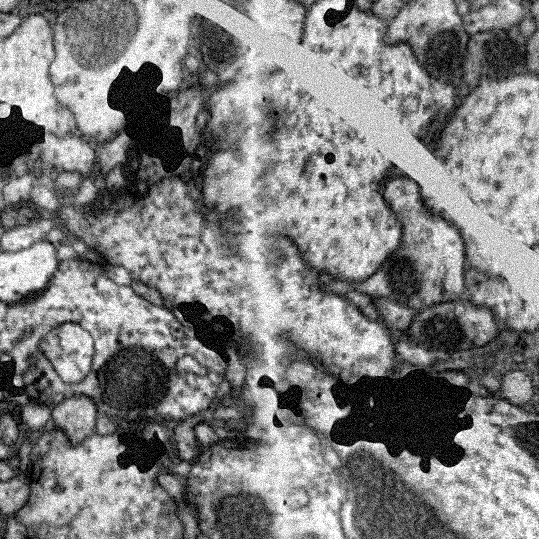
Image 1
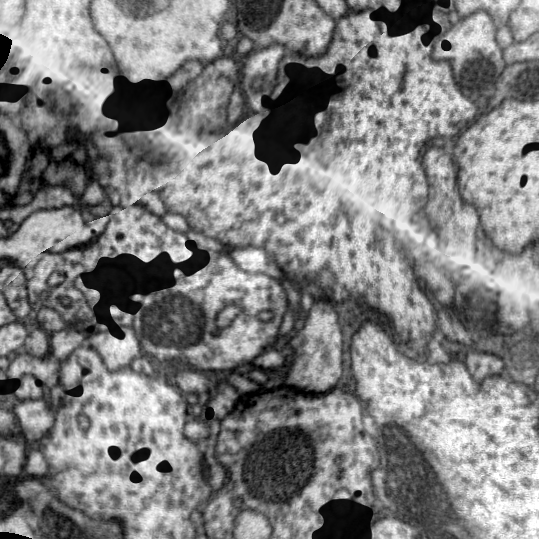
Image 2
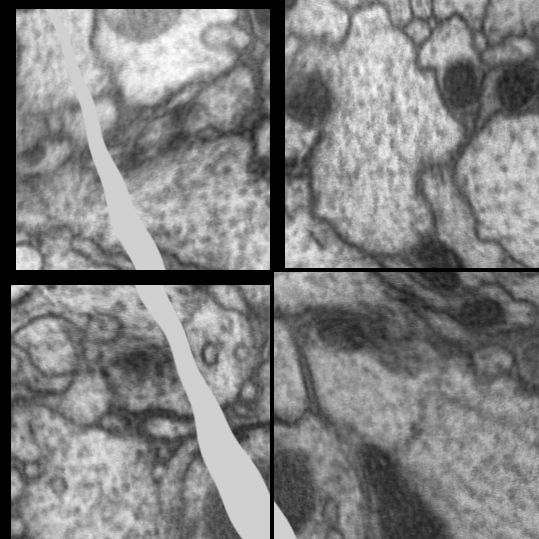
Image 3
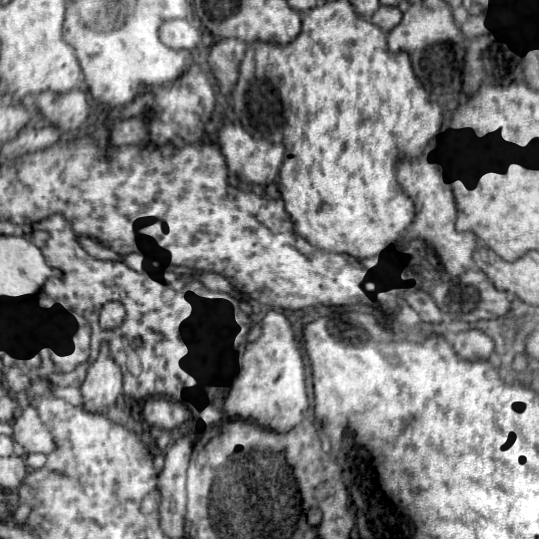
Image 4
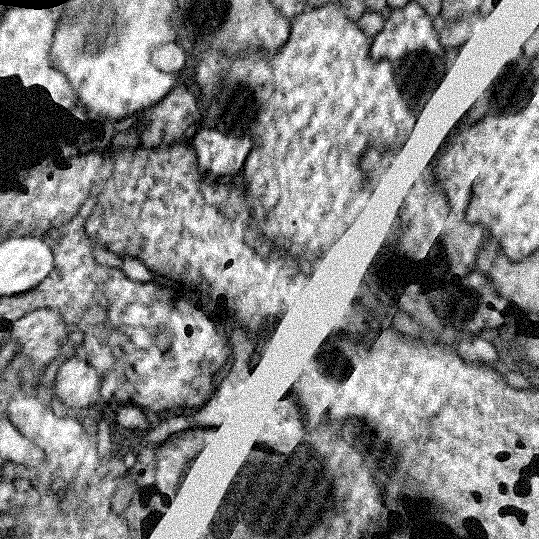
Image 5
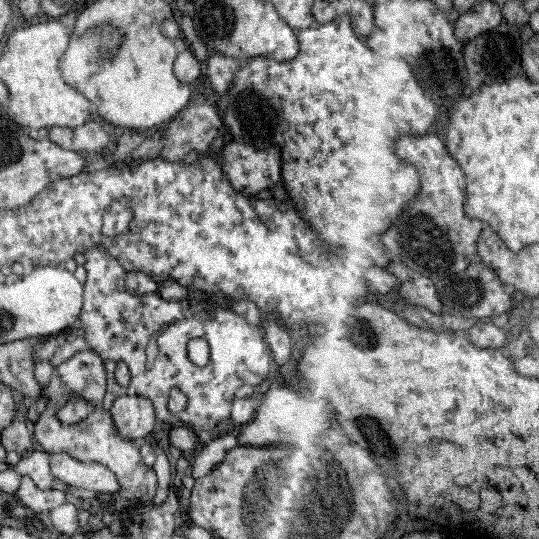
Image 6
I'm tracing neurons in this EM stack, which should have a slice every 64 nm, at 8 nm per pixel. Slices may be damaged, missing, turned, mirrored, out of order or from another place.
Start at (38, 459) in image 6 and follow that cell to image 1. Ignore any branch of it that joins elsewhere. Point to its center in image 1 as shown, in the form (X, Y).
(0, 472)

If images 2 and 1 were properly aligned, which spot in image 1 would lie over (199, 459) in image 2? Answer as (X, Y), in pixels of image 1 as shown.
(166, 503)

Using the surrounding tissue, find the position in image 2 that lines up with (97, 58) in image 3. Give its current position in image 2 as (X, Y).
(96, 24)

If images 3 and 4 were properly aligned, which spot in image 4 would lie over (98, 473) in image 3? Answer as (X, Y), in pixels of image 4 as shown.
(101, 464)

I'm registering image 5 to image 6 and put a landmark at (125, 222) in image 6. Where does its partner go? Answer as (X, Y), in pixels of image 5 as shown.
(102, 204)

